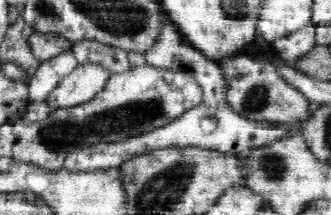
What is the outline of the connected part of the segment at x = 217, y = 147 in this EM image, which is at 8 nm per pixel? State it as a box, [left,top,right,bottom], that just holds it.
[64,22,303,171]

